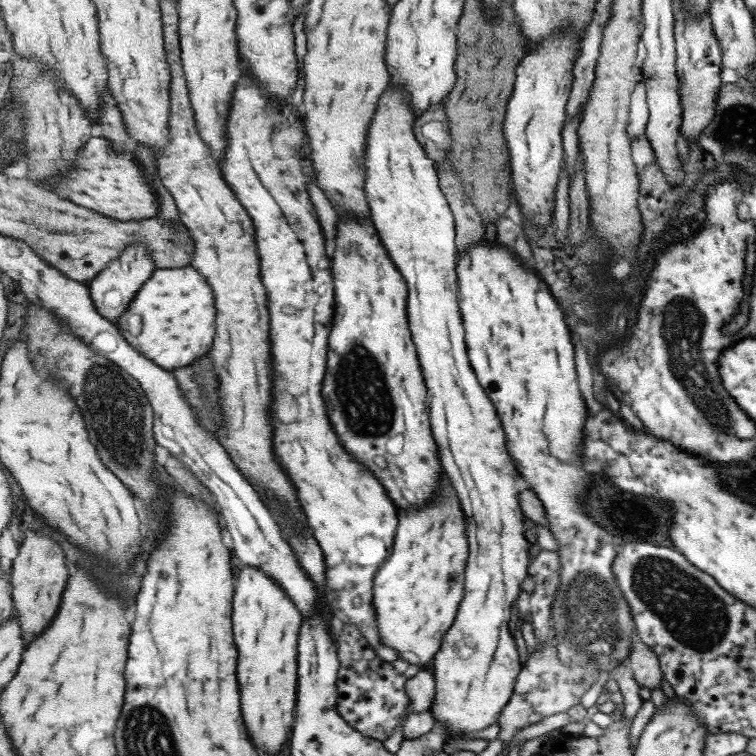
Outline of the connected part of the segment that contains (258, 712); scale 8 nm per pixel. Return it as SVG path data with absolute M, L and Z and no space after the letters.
M247 565L235 583L234 638L239 650L243 718L260 754L281 754L296 720L297 646L305 617L286 589L259 567Z

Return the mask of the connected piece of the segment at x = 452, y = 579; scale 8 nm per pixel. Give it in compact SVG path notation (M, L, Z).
M443 468L439 495L425 507L399 509L400 523L395 548L374 578L375 606L378 613L381 642L399 651L399 659L407 661L411 670L428 669L427 663L441 650L443 639L454 627L460 606L466 595L467 562L470 559L470 540L467 537L467 517L462 500Z

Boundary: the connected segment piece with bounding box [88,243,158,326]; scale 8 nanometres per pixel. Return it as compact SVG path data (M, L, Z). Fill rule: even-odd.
M131 243L131 246L123 251L123 255L119 259L113 260L105 270L88 282L97 311L111 323L119 326L119 322L122 322L127 310L130 310L135 297L157 269L156 261L153 259L153 253L149 247L145 243Z

